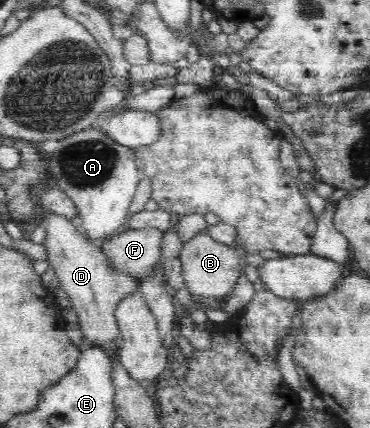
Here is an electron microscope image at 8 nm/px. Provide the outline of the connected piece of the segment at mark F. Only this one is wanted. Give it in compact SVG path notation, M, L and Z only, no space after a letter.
M158 228L126 229L99 243L99 247L116 272L140 280L148 268L161 264L160 246L165 231Z

